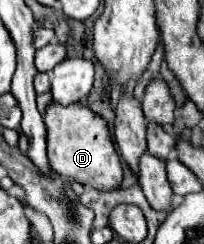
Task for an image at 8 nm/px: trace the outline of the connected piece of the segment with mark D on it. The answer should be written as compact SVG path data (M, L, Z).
M51 102L45 108L43 120L47 124L47 154L53 172L101 192L113 190L121 184L121 162L113 148L107 122L101 116L93 114L87 106L81 104L61 106L57 102Z

